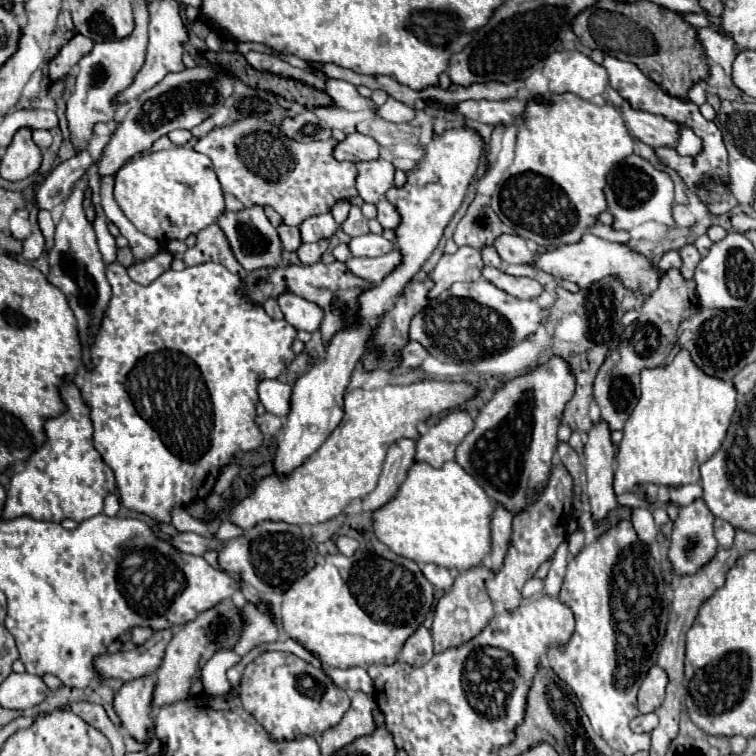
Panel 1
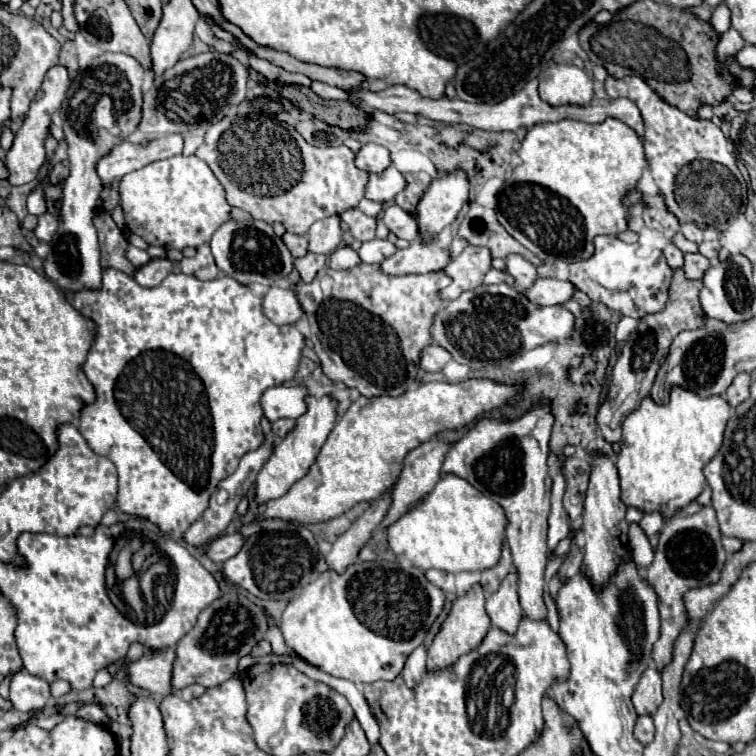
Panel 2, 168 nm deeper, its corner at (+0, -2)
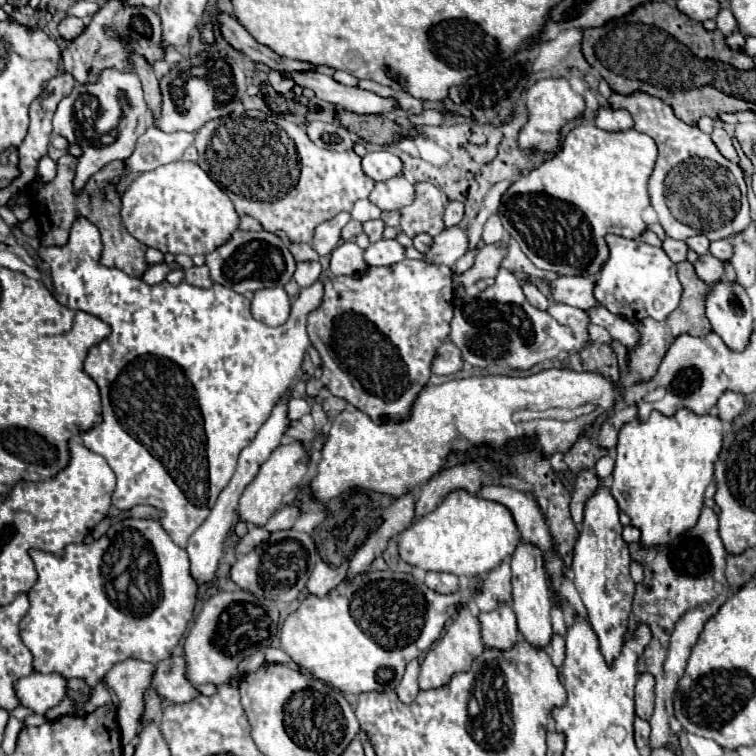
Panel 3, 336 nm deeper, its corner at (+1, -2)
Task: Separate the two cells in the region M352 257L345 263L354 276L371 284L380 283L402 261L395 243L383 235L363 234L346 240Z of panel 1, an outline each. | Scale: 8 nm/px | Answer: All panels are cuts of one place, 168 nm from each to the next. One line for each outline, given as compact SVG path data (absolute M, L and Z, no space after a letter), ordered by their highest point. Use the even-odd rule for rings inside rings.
M363 234L361 236L351 237L346 240L352 257L377 257L388 254L395 249L395 243L387 240L383 235Z
M392 249L392 252L388 252L383 256L351 257L345 263L345 266L354 276L363 278L363 280L371 282L371 284L377 284L383 278L386 278L401 261L400 252L397 249Z

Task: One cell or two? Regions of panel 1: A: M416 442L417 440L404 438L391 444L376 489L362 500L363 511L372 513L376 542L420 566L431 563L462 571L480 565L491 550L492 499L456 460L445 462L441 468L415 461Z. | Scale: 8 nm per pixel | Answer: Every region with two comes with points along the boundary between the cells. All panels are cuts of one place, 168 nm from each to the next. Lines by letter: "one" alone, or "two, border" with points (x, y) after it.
A: two, border (414, 460), (393, 496), (377, 507), (372, 513)

